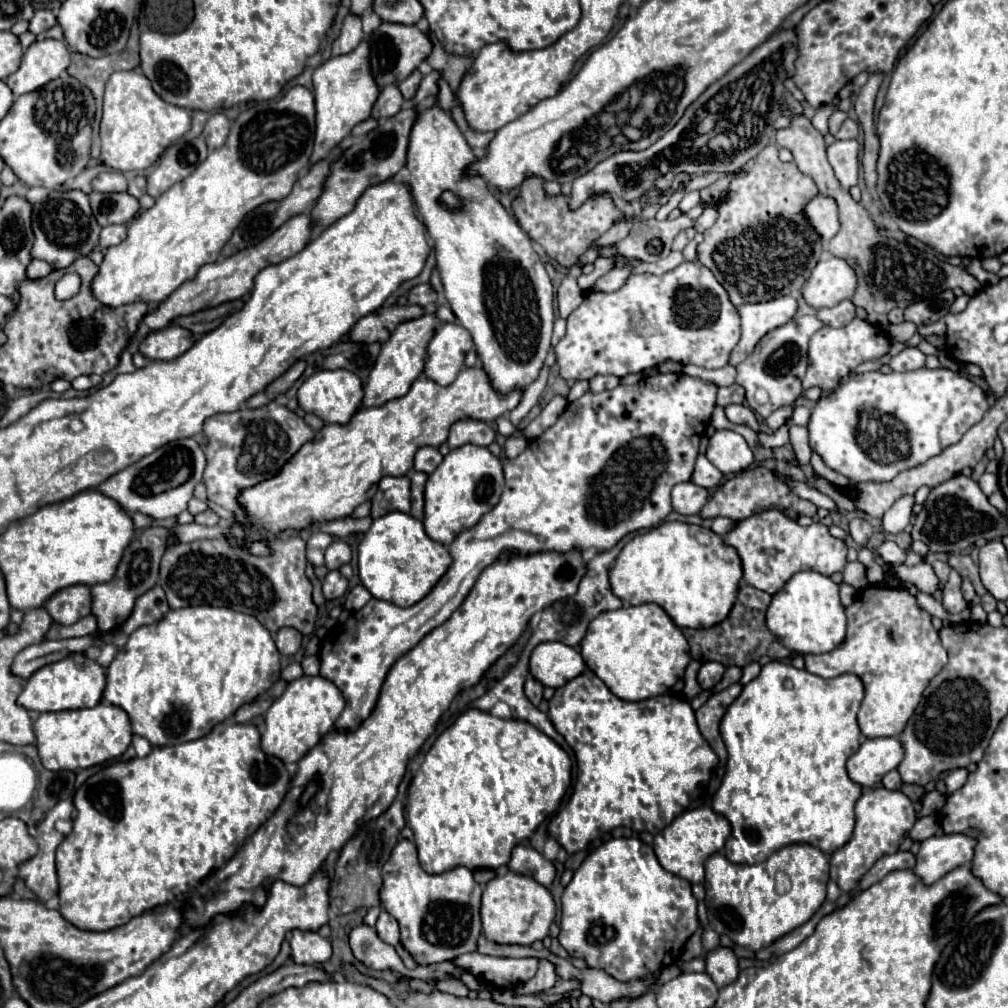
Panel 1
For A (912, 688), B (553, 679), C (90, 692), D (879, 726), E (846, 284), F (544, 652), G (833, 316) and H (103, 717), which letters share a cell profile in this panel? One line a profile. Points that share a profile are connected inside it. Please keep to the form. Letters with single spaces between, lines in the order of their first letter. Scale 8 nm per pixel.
A D
B F
C
E
G
H

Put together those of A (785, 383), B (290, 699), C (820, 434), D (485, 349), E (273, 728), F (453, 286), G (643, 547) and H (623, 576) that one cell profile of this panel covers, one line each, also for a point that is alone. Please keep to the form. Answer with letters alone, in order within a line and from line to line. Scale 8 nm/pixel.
A
B E
C
D F
G H

